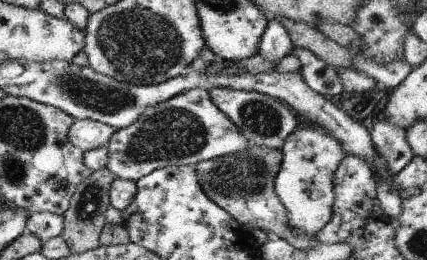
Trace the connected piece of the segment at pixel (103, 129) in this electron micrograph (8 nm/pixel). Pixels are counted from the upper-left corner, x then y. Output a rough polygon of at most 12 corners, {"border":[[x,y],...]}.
{"border":[[75,119],[68,140],[82,152],[107,146],[116,130]]}

